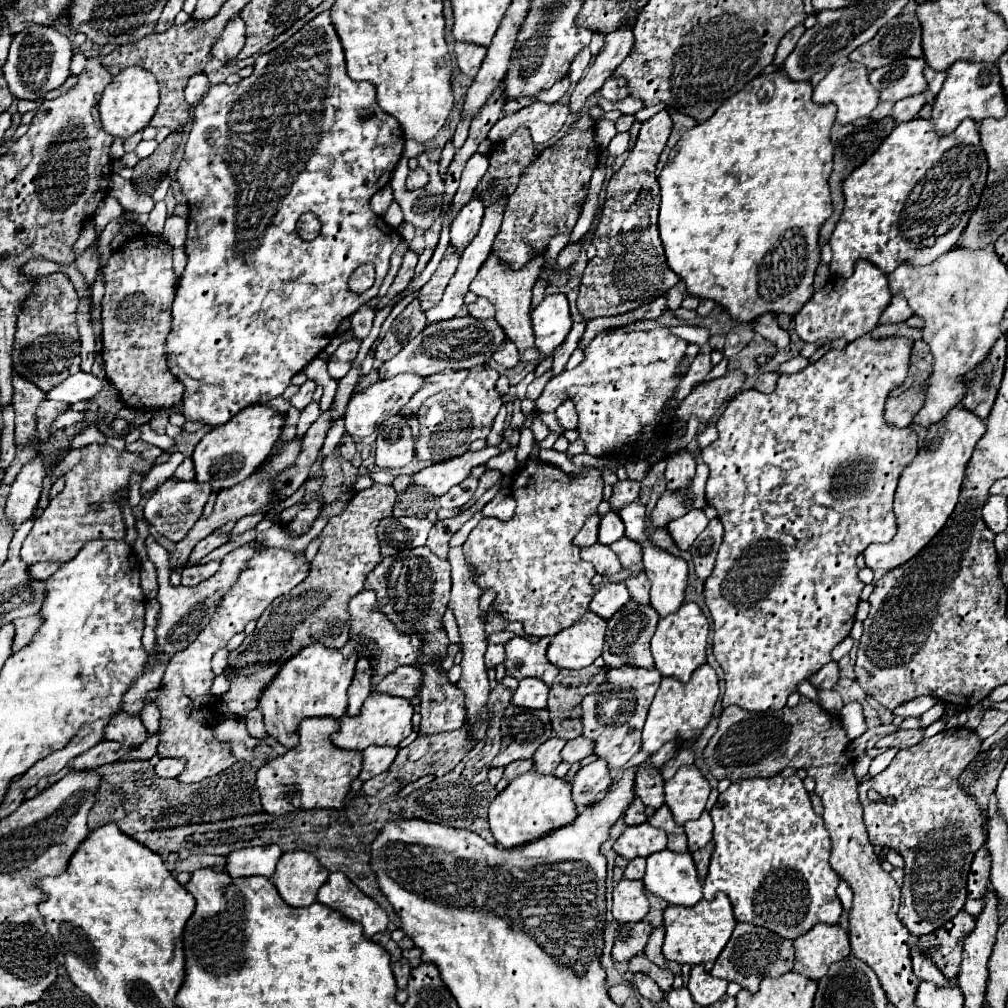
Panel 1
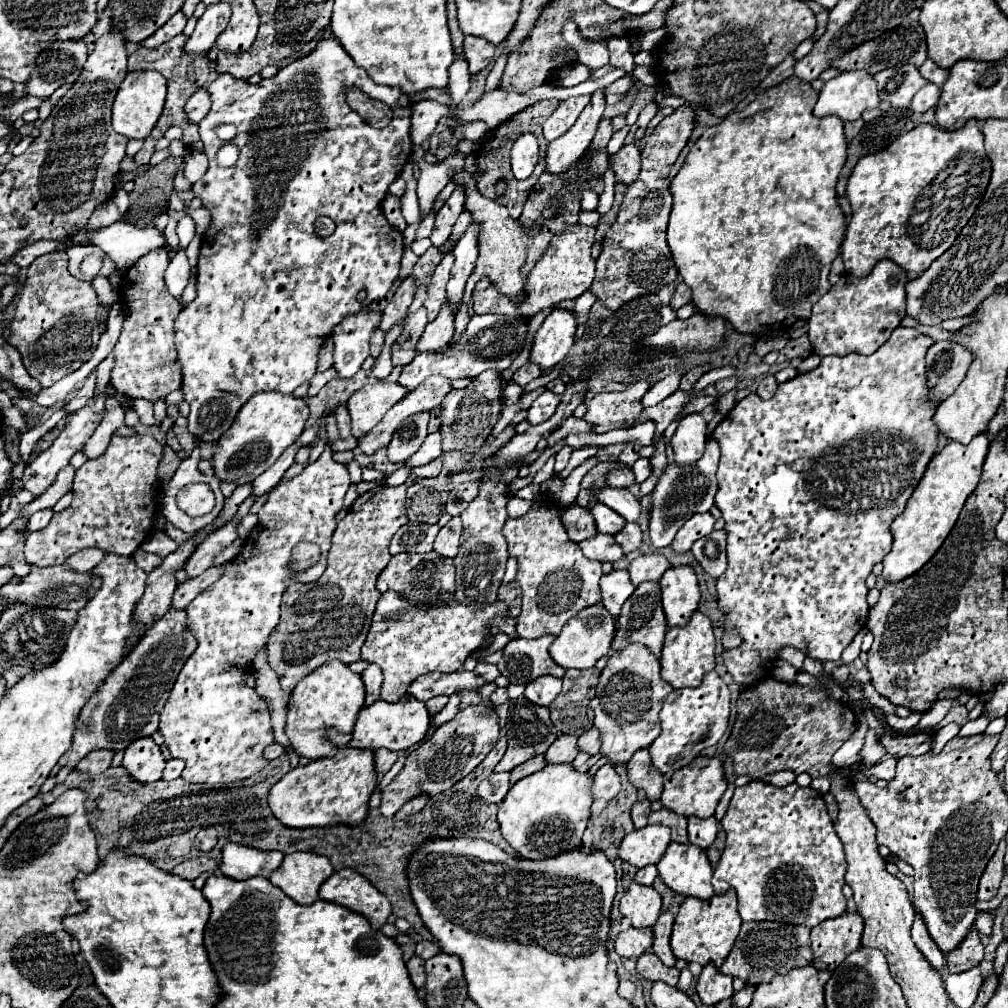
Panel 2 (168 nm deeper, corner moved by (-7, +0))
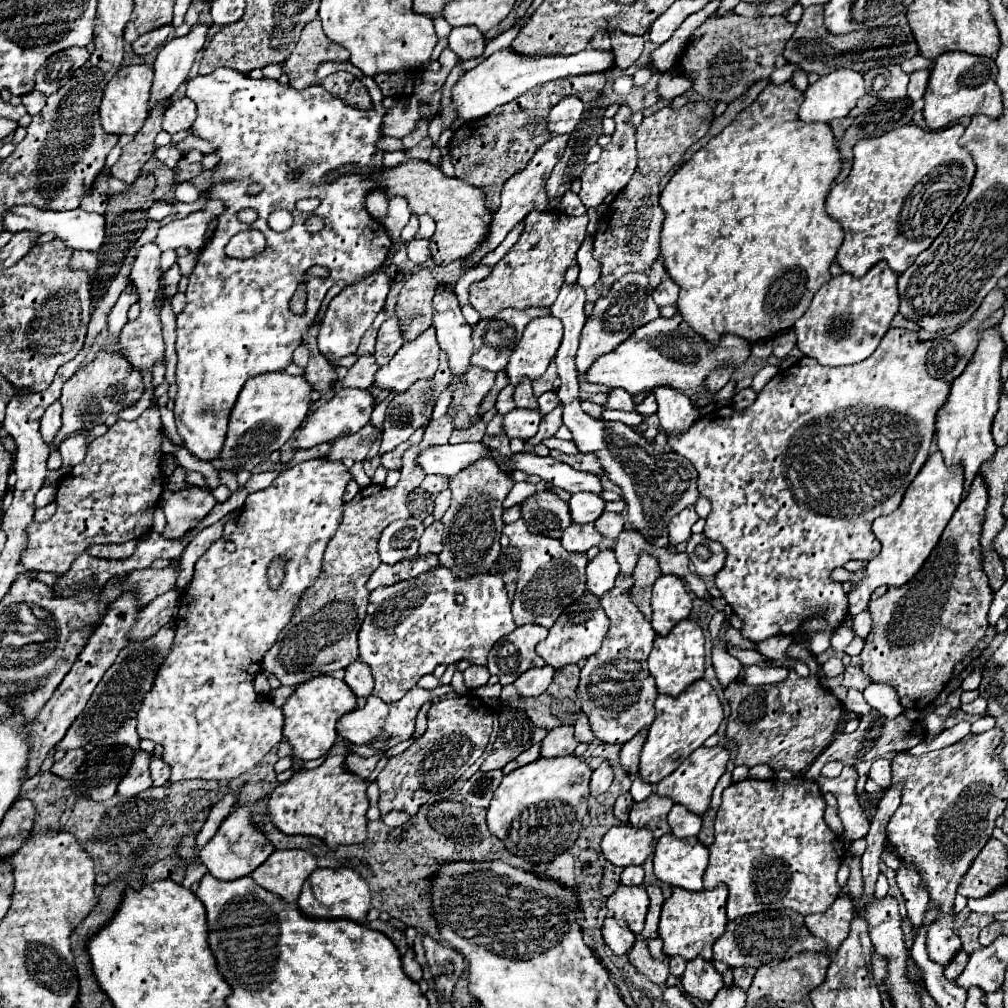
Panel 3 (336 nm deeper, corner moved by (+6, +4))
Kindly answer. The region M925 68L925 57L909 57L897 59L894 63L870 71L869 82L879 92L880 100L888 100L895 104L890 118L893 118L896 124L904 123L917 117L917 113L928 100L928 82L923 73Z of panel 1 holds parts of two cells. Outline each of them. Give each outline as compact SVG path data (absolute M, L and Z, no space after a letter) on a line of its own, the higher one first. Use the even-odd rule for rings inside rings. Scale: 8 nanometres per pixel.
M925 57L900 58L882 68L876 68L869 73L869 82L877 89L880 100L895 103L903 98L919 94L928 94L928 82L923 70L926 68Z
M927 94L903 98L903 100L894 103L895 106L893 106L893 113L890 115L890 118L893 118L896 124L912 120L912 118L917 117L917 113L923 108L927 100Z

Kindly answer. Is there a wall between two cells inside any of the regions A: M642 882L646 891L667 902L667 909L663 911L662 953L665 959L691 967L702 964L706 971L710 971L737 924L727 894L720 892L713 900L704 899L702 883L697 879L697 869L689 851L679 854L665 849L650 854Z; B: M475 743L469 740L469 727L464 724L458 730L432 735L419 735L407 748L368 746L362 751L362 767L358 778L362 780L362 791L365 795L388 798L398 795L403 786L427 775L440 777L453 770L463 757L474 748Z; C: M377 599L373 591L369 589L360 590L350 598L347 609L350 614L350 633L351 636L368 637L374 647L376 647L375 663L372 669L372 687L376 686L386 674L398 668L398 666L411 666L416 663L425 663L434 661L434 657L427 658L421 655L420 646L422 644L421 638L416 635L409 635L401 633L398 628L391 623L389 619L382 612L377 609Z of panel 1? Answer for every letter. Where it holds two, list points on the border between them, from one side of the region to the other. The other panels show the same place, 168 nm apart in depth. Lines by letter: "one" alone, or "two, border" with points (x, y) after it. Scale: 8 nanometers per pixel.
A: two, border (703, 899), (699, 899), (690, 907), (667, 905)
B: two, border (398, 750), (392, 762), (383, 772), (362, 781)
C: one

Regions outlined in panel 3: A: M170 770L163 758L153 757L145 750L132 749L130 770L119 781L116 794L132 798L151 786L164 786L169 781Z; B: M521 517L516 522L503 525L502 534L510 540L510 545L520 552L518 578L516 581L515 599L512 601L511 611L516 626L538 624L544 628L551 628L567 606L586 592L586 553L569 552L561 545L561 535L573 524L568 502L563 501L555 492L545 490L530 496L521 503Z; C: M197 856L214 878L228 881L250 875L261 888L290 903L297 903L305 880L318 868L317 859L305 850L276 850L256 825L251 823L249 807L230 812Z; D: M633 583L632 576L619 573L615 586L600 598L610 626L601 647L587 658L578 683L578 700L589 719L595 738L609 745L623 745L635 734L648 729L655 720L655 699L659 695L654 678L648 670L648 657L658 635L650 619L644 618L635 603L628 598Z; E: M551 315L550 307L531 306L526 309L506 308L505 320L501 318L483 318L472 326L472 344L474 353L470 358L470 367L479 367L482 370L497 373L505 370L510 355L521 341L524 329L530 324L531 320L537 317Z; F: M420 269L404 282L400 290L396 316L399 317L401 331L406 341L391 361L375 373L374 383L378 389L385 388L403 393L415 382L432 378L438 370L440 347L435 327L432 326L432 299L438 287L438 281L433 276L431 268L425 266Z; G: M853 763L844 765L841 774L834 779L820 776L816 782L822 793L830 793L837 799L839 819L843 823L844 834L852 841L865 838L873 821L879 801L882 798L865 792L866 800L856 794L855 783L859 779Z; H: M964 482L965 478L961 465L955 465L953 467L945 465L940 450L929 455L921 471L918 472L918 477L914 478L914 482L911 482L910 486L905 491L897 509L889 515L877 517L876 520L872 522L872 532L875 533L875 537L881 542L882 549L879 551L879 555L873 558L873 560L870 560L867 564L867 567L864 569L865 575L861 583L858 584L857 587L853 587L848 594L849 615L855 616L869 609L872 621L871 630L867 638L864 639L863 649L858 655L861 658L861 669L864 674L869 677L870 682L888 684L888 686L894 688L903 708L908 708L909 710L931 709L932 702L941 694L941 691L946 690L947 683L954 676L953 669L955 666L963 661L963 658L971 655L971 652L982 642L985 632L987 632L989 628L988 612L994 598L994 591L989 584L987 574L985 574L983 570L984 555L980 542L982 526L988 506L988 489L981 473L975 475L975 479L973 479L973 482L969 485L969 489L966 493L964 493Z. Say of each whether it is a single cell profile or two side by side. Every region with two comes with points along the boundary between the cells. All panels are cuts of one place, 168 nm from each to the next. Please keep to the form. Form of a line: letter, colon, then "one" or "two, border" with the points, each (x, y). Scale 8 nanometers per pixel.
A: two, border (152, 756), (148, 765), (152, 785)
B: two, border (522, 517), (526, 526), (531, 531), (559, 539)
C: two, border (275, 849), (262, 863), (249, 874)
D: one
E: one
F: two, border (431, 324), (416, 337), (406, 341)
G: two, border (856, 794), (859, 808), (869, 822)
H: two, border (965, 493), (938, 542), (910, 579), (901, 585), (877, 587), (870, 594), (868, 608)

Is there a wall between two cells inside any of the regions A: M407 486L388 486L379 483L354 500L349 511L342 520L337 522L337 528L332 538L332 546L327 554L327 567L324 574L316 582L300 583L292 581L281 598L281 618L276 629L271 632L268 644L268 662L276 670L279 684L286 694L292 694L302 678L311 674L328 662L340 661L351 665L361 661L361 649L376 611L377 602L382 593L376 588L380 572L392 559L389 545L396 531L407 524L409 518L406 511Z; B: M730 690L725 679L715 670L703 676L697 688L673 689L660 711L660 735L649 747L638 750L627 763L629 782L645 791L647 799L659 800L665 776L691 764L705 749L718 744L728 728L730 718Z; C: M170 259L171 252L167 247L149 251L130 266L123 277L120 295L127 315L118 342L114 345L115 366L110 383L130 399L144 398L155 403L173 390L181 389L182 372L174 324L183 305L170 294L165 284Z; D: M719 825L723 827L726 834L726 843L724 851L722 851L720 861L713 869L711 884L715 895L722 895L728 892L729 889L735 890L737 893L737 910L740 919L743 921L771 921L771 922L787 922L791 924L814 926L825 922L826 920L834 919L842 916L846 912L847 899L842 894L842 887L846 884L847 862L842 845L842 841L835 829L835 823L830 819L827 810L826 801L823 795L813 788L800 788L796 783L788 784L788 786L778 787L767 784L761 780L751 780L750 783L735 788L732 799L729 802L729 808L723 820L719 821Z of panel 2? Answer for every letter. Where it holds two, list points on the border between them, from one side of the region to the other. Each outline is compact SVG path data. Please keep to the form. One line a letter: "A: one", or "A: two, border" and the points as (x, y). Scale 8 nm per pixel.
A: one
B: two, border (649, 747), (648, 755), (650, 762), (664, 776)
C: one
D: one

